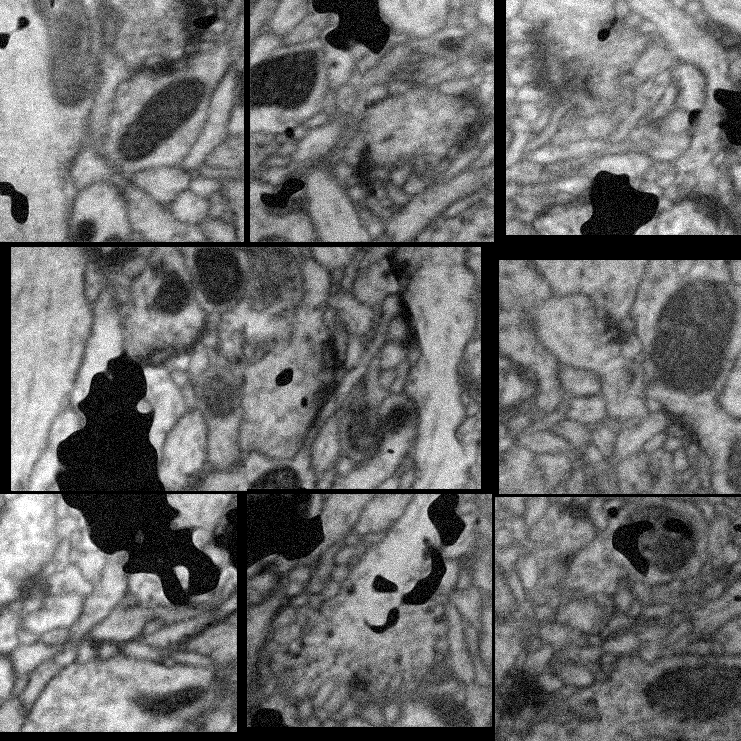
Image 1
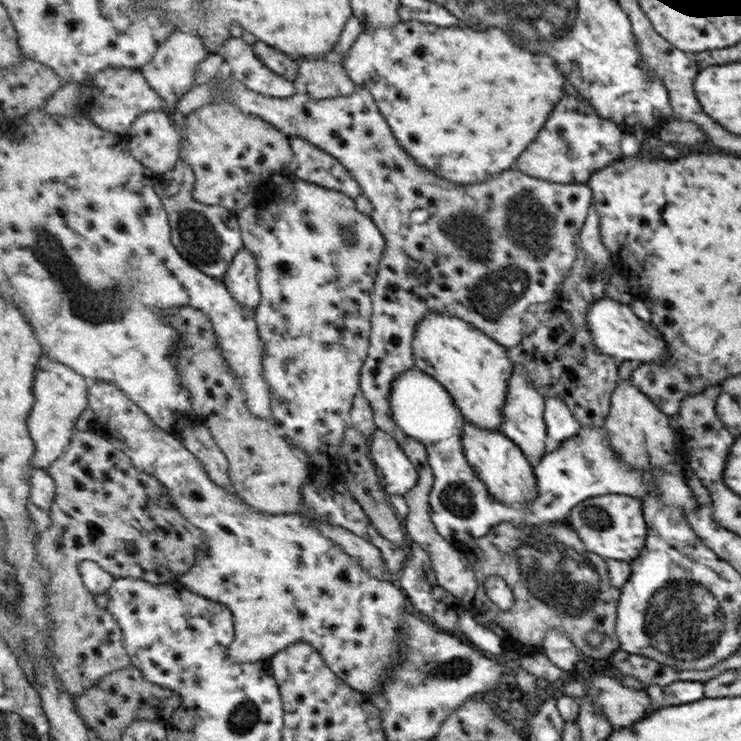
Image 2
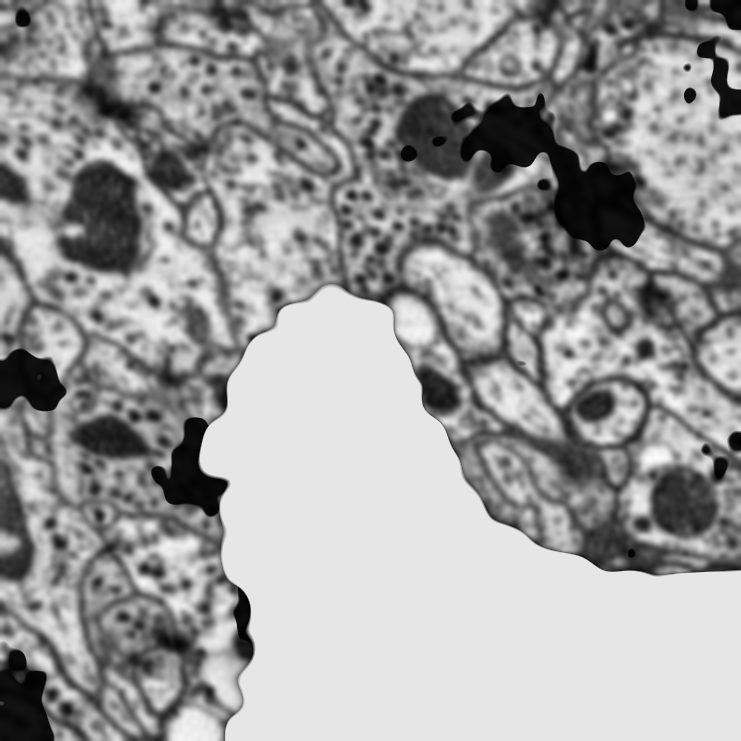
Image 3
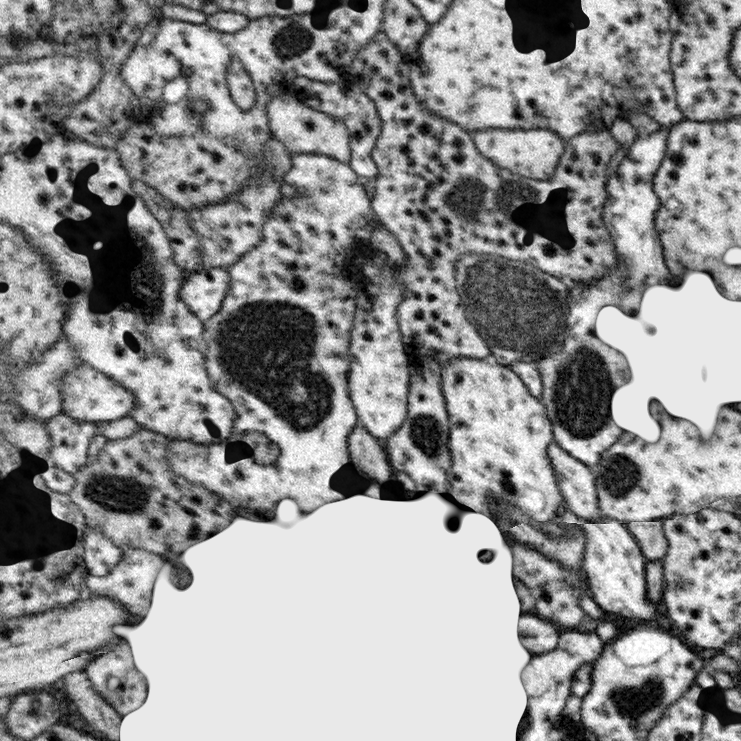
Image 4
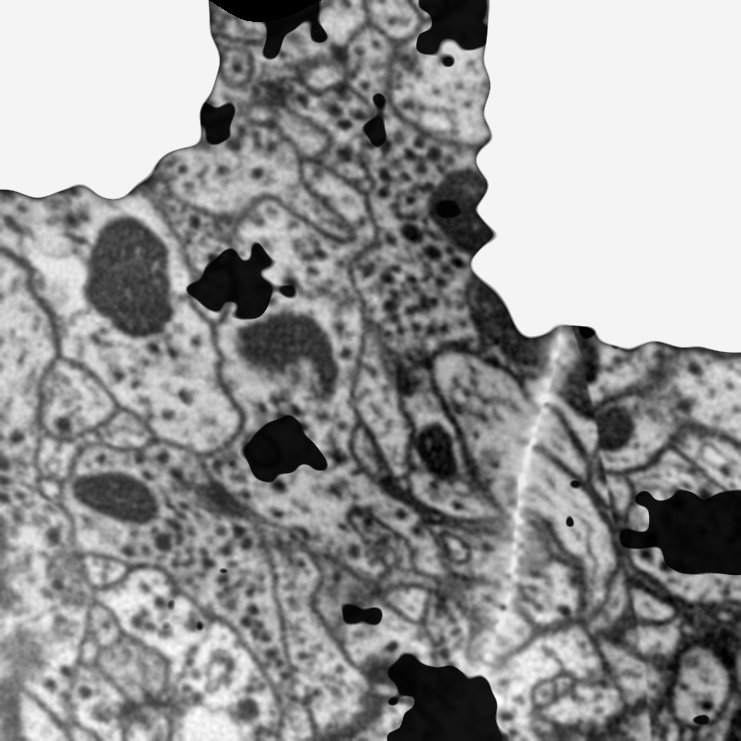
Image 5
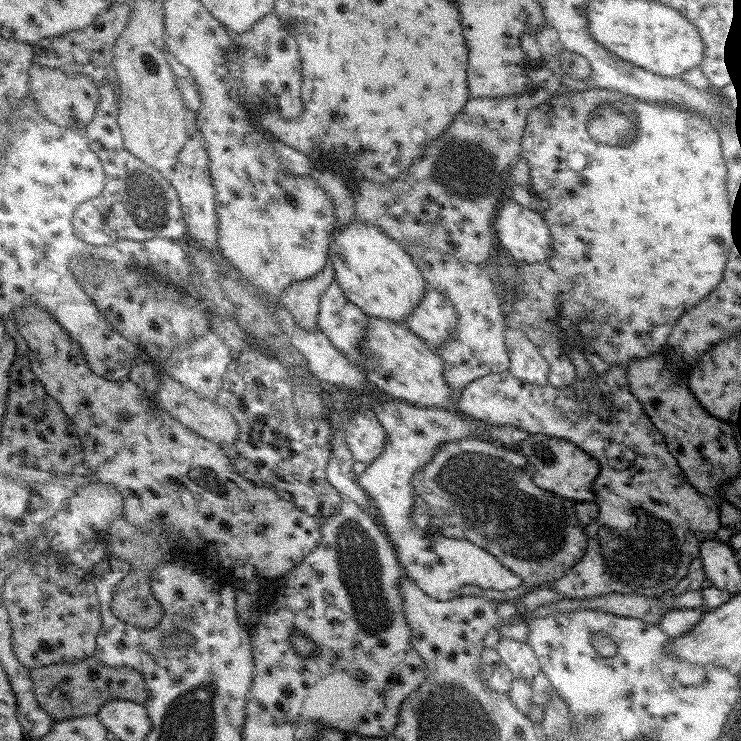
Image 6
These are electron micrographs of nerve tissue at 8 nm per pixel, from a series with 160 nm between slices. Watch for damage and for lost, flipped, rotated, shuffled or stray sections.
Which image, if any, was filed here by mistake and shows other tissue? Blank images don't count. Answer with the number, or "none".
1

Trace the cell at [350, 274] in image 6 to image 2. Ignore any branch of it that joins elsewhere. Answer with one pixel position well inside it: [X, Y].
[477, 370]

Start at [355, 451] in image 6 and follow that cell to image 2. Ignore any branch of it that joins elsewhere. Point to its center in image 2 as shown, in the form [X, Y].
[401, 476]

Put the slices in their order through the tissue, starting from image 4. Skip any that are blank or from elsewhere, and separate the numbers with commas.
4, 5, 3, 2, 6

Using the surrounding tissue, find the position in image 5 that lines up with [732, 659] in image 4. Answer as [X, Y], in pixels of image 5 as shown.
[702, 608]

